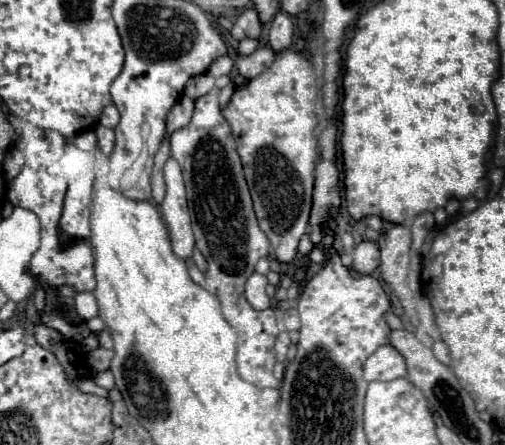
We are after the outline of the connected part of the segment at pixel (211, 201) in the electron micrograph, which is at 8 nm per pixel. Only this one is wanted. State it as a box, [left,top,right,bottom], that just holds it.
[169,91,279,389]

